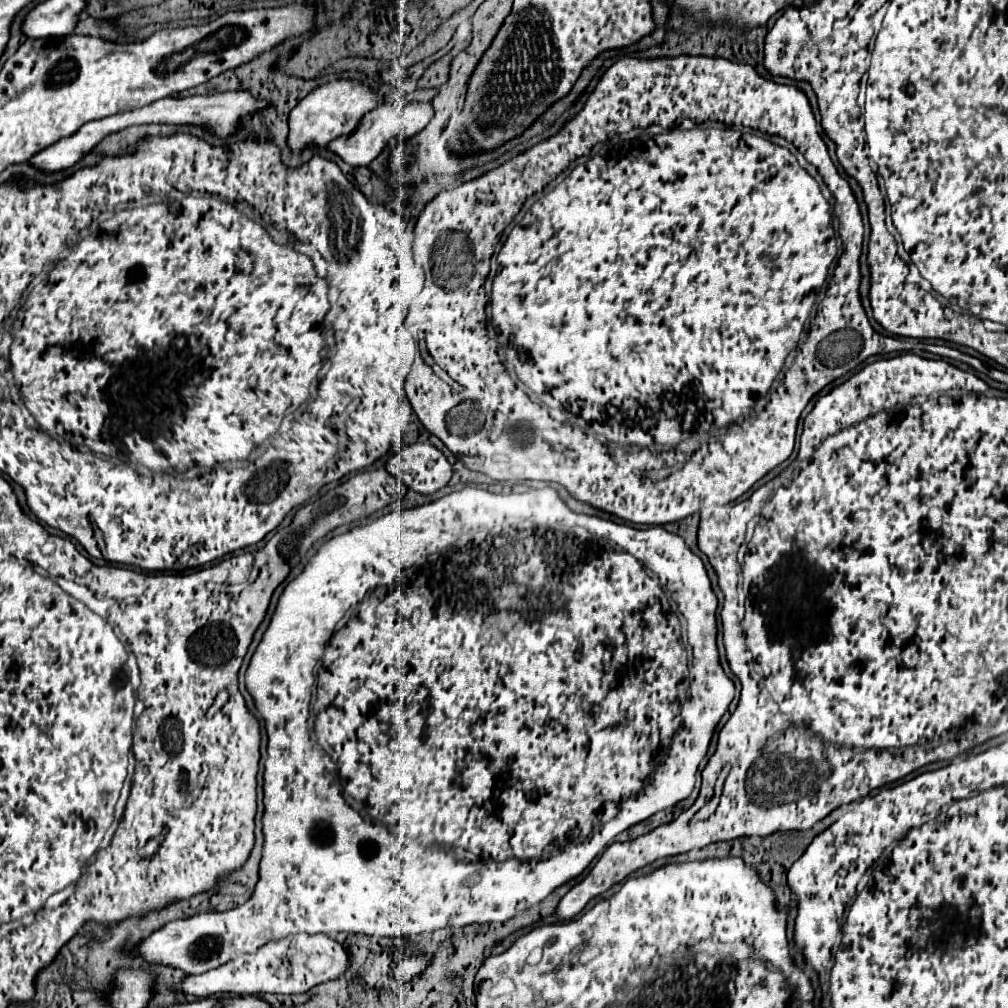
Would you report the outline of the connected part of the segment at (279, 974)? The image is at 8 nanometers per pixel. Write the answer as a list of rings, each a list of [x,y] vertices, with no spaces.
[[[298,933],[282,937],[278,941],[270,941],[254,953],[242,953],[236,959],[206,973],[192,975],[184,979],[182,991],[196,997],[208,997],[214,993],[306,993],[318,983],[338,979],[338,975],[344,975],[350,967],[352,955],[348,953],[346,945],[338,943],[334,937],[326,933]]]

